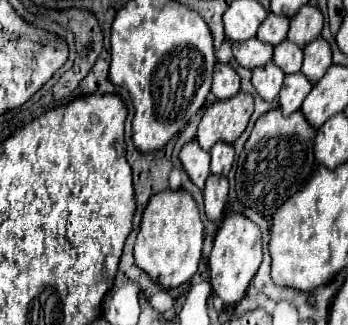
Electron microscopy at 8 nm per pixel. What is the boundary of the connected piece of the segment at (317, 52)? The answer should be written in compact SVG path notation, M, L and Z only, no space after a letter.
M320 36L316 40L312 40L306 48L304 48L304 64L302 64L302 74L316 84L328 70L328 66L332 64L332 52L330 52L330 44Z

